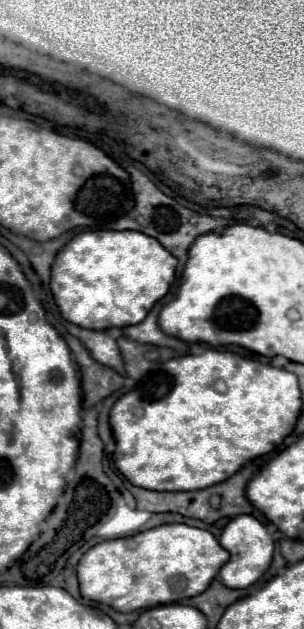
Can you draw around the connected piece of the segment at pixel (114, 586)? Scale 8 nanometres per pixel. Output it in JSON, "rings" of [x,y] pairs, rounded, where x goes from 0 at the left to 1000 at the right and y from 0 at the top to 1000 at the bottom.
{"rings":[[[556,831],[431,854],[319,863],[260,889],[253,921],[273,952],[431,975],[668,943],[747,892],[753,879],[701,847],[609,831]]]}

